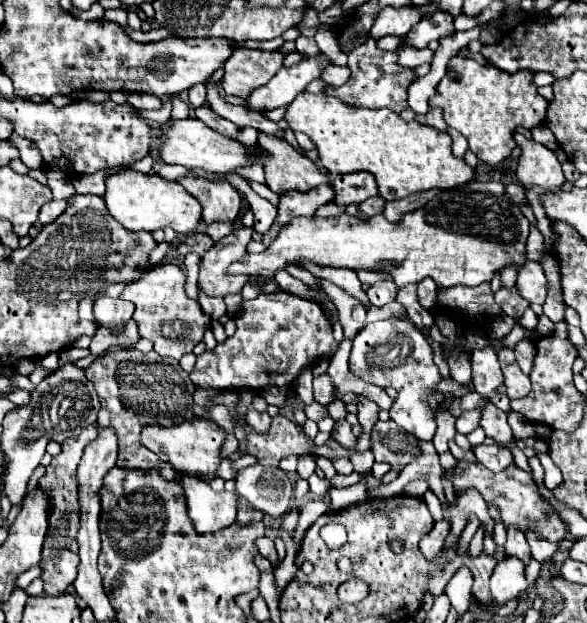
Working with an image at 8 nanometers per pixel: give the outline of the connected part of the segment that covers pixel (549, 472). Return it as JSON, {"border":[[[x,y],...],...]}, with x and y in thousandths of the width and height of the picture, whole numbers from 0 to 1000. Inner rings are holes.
{"border":[[[915,727],[915,737],[922,740],[922,746],[925,746],[925,753],[928,753],[928,769],[925,769],[928,782],[932,782],[932,785],[945,785],[949,775],[956,772],[956,756],[952,756],[952,750],[939,740],[939,734],[935,734],[932,727]]]}

